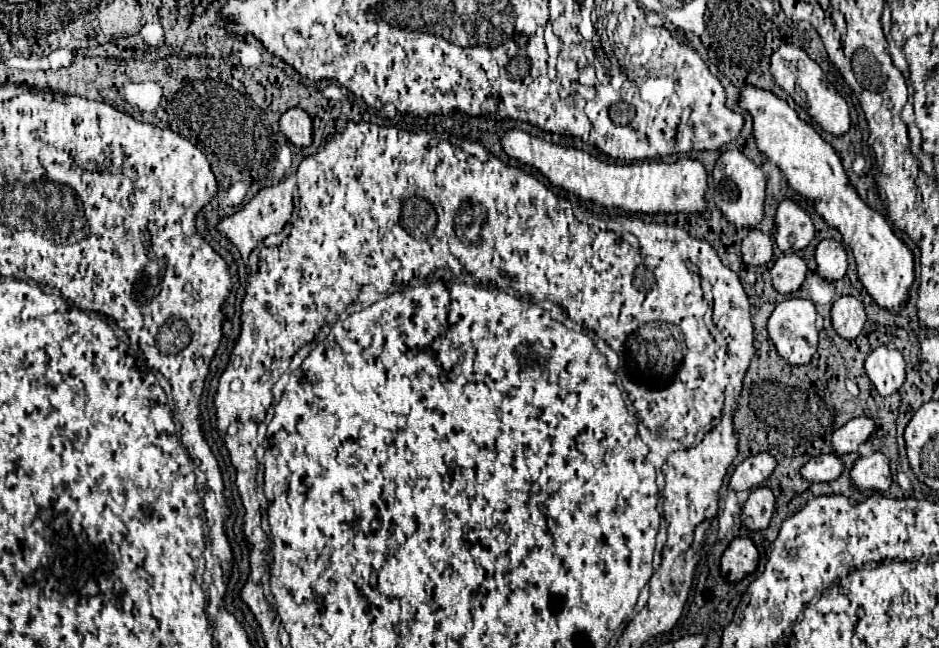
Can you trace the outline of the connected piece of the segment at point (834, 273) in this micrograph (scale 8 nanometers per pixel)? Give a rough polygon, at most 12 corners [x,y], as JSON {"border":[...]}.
{"border":[[834,239],[818,243],[818,275],[838,281],[848,269],[848,255]]}

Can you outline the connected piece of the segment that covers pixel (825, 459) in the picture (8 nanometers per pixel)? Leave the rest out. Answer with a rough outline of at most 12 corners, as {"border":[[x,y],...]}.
{"border":[[836,455],[810,459],[800,475],[810,483],[830,483],[842,473]]}

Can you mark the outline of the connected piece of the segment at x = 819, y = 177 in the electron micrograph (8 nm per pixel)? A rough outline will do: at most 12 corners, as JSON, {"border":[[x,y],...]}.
{"border":[[744,85],[758,151],[842,233],[858,277],[900,313],[914,257],[860,199],[832,145]]}

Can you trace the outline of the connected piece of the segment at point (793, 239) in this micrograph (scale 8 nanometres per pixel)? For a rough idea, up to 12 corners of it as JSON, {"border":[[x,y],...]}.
{"border":[[792,201],[776,209],[776,245],[800,251],[814,239],[812,219]]}

